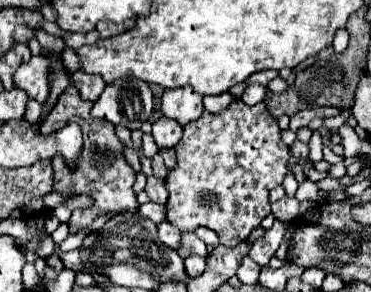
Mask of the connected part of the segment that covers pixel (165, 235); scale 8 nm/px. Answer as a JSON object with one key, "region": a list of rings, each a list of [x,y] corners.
{"region":[[[163,221],[157,225],[159,229],[159,239],[167,245],[167,247],[173,247],[177,249],[179,247],[179,241],[181,241],[181,231],[173,225],[169,225],[169,221]]]}

